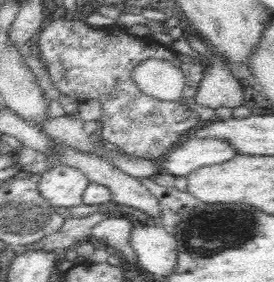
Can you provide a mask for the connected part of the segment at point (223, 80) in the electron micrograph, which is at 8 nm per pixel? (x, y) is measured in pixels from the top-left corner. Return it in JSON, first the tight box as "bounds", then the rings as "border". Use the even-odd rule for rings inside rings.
{"bounds":[194,65,245,109],"border":[[[209,65],[204,69],[204,76],[199,84],[194,100],[201,106],[211,109],[218,107],[239,107],[243,105],[245,87],[239,84],[227,67],[219,69]]]}

